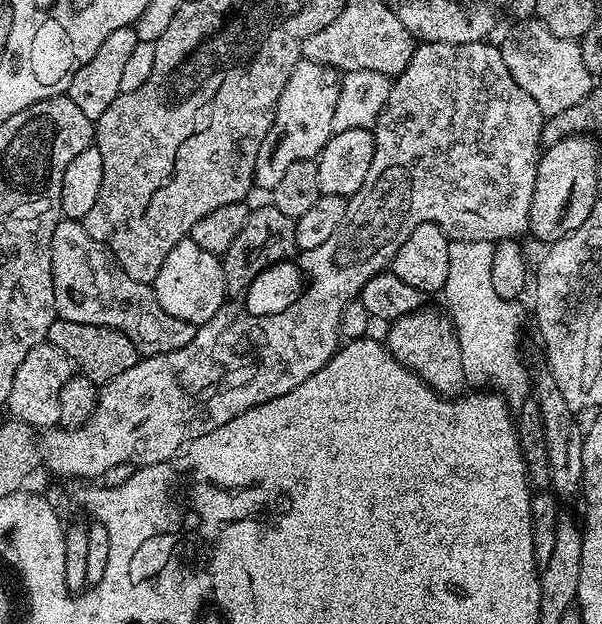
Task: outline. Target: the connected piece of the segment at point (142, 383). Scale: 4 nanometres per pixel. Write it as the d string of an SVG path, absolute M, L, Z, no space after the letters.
M488 41L468 42L467 44L447 44L446 42L421 42L414 49L411 60L407 64L407 68L403 68L403 72L396 75L392 79L393 87L387 96L387 104L383 104L383 112L377 118L376 126L372 127L373 136L373 159L371 160L371 168L367 168L367 176L365 183L359 188L359 192L355 192L353 197L348 199L345 204L345 215L339 224L339 228L335 228L335 232L331 232L331 237L319 244L319 248L308 251L307 258L310 258L311 265L307 272L315 272L315 274L333 274L329 276L329 288L325 288L327 292L331 290L331 298L327 298L317 314L313 314L309 328L303 330L303 336L297 340L269 340L269 344L261 346L257 352L251 348L235 348L229 346L229 328L225 328L225 314L220 310L215 312L215 316L211 316L211 320L207 320L204 324L197 327L195 336L191 340L191 344L187 344L187 348L179 348L175 352L167 352L166 354L151 354L142 357L135 364L135 368L127 368L127 372L123 372L120 376L115 376L115 380L104 383L100 387L97 395L97 407L95 412L83 423L82 426L74 426L72 428L53 428L48 431L49 434L40 439L41 457L43 466L46 466L53 474L62 474L65 478L89 478L85 480L100 479L103 472L107 472L107 468L115 468L115 464L131 464L134 468L142 466L150 466L151 464L159 464L177 457L195 440L199 440L199 436L207 436L207 432L215 432L215 428L219 428L222 424L227 424L227 420L235 420L235 416L239 416L243 412L247 412L253 406L258 406L264 402L275 400L279 396L287 396L287 392L291 392L291 388L299 388L299 384L303 384L303 380L307 380L315 372L319 372L319 368L323 368L323 364L327 364L333 355L339 349L339 320L343 316L343 308L349 301L356 299L360 295L363 284L367 284L367 280L371 280L371 276L388 271L393 265L393 257L395 252L399 252L400 246L407 241L407 236L411 236L411 232L415 232L415 228L419 228L419 224L427 224L433 222L441 228L444 234L448 234L454 242L492 242L499 243L505 239L520 239L529 229L529 217L531 216L531 196L535 196L535 180L537 179L537 162L542 156L543 147L541 145L541 133L545 127L546 114L539 108L539 104L535 104L535 100L531 100L531 96L527 96L527 92L523 92L523 88L519 88L519 84L515 84L515 76L511 76L511 72L507 68L507 64L503 64L503 56L500 49L496 45L489 46Z

